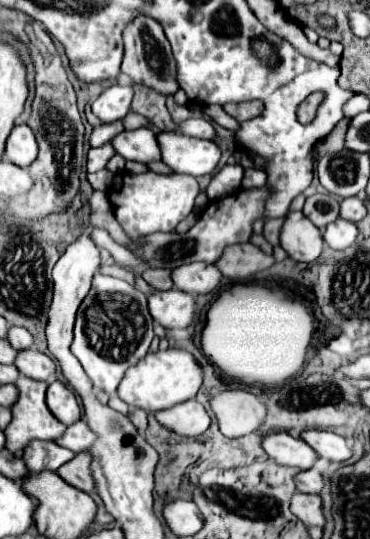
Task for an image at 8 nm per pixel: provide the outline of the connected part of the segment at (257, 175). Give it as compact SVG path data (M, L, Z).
M245 170L243 188L249 188L249 186L265 186L265 184L267 184L267 172L263 172L263 170Z

